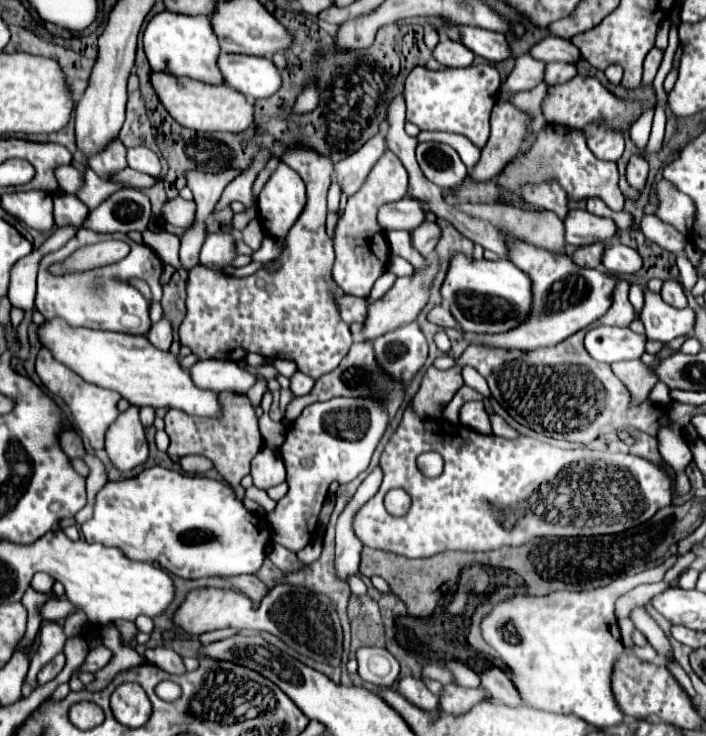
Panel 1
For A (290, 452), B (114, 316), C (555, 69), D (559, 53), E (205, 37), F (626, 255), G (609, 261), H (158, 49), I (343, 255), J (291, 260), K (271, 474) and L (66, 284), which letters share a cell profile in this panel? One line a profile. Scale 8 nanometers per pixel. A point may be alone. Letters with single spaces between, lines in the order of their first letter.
A
B L
C
D
E H
F G
I
J
K

